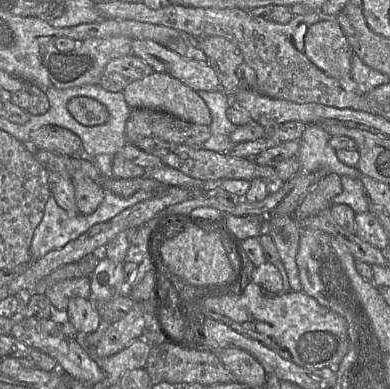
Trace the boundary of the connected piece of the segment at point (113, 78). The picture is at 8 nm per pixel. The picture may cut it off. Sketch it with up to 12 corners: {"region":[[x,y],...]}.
{"region":[[130,54],[112,59],[98,85],[122,92],[130,83],[153,72]]}

